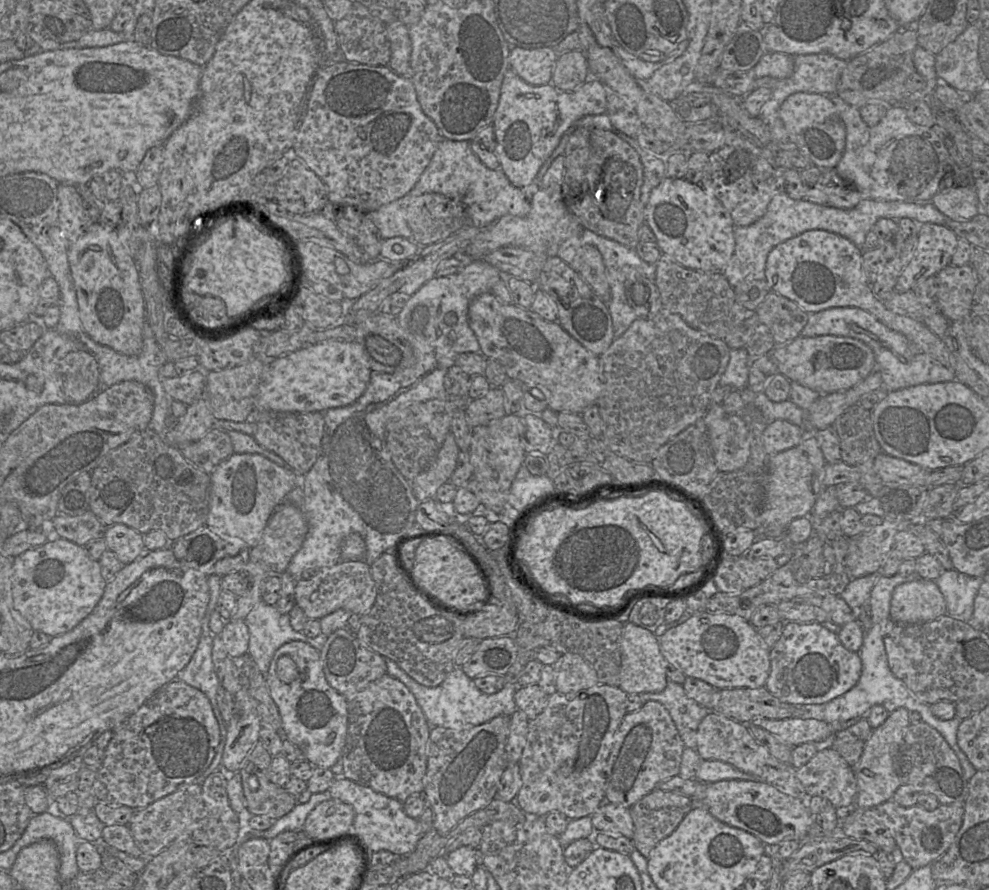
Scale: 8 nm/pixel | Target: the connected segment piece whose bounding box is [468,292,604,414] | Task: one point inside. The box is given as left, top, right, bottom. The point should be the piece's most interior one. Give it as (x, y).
(534, 351)

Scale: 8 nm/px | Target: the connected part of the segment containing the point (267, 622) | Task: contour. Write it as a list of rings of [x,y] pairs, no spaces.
[[[260,600],[244,619],[249,630],[248,654],[259,670],[266,675],[274,653],[283,644],[300,640],[321,650],[329,635],[320,633],[314,638],[296,631],[290,623],[290,616],[282,614],[275,605]]]

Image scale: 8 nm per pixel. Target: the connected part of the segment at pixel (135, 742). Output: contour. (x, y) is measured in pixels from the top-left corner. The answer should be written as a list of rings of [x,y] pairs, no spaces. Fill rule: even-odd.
[[[175,679],[157,692],[155,692],[144,704],[131,716],[122,721],[113,729],[113,737],[105,749],[105,758],[101,768],[97,771],[97,778],[92,786],[92,793],[97,800],[112,805],[124,805],[134,810],[145,808],[149,804],[163,798],[184,786],[189,784],[201,784],[206,777],[201,777],[211,765],[220,743],[220,728],[213,712],[208,697],[200,690],[186,684],[185,682]]]

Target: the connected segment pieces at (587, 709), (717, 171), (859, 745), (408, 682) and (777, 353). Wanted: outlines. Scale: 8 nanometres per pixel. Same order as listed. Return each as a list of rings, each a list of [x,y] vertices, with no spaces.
[[[600,683],[576,693],[556,691],[549,695],[545,709],[529,721],[526,744],[519,761],[522,787],[515,803],[527,815],[544,817],[550,812],[559,811],[571,821],[591,816],[605,802],[605,766],[610,760],[615,733],[627,714],[628,695],[618,686]]]
[[[738,137],[730,145],[711,152],[707,171],[701,187],[716,197],[729,212],[735,227],[750,226],[766,213],[771,199],[780,192],[795,200],[804,200],[826,205],[827,195],[821,189],[802,185],[786,184],[783,172],[786,168],[771,166],[762,151],[749,139]]]
[[[865,717],[859,718],[855,724],[832,735],[830,748],[853,768],[858,763],[872,730]]]
[[[385,658],[385,661],[387,674],[403,682],[413,693],[431,727],[441,726],[454,730],[468,729],[486,723],[497,716],[510,717],[518,709],[514,700],[516,685],[506,683],[500,691],[485,694],[476,687],[473,679],[469,678],[461,667],[455,667],[439,686],[427,687],[411,678],[391,659]]]
[[[799,336],[784,345],[776,346],[770,355],[777,364],[778,373],[791,382],[797,382],[820,394],[848,390],[876,369],[876,360],[872,349],[862,341],[851,337]]]

